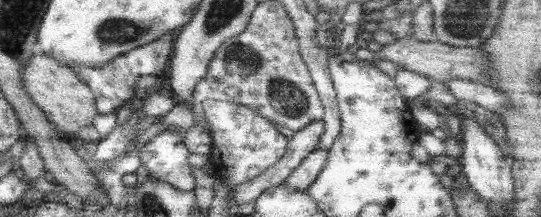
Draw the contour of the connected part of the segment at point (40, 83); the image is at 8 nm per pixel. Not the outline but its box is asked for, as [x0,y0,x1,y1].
[23,53,100,137]

